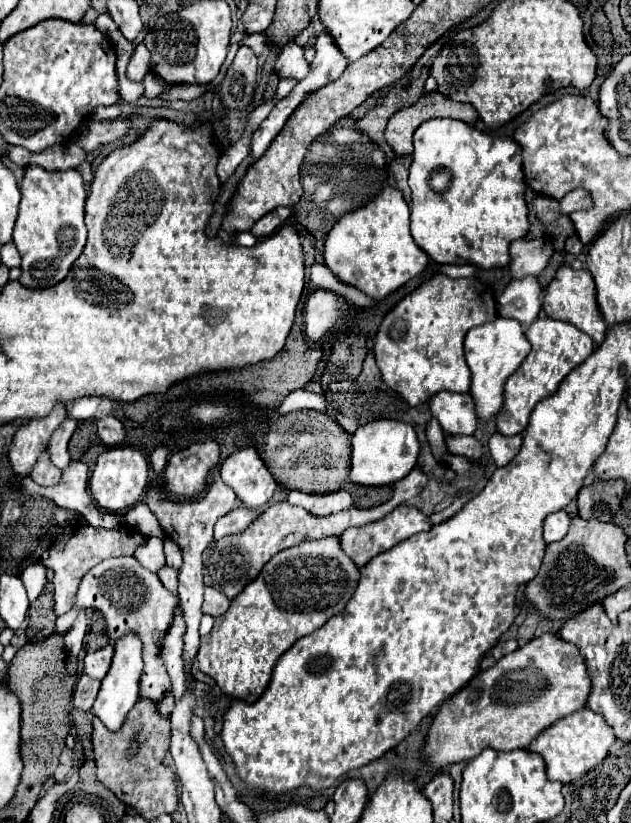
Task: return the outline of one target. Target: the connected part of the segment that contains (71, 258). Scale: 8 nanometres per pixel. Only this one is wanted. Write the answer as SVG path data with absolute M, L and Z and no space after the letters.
M27 165L21 181L21 205L13 243L21 253L21 283L31 289L43 289L59 283L81 255L87 241L85 227L85 187L77 169L47 171L39 165Z

